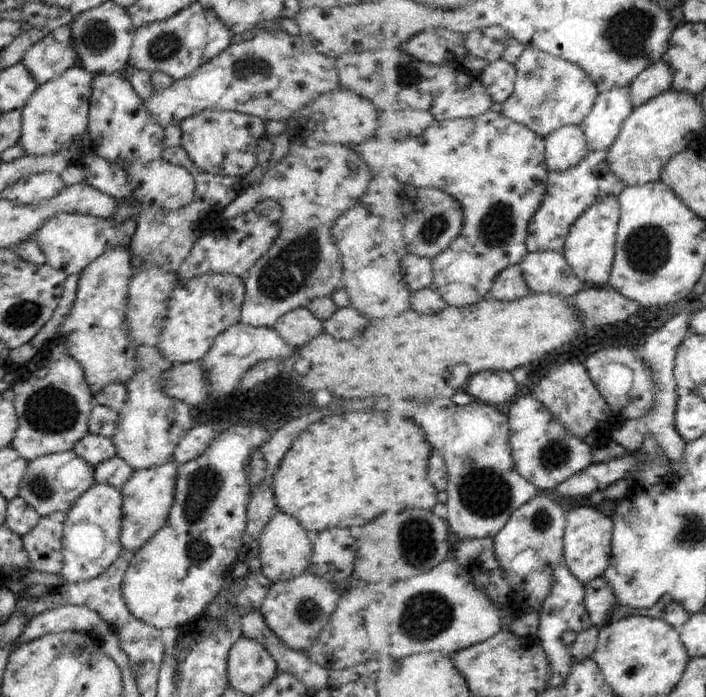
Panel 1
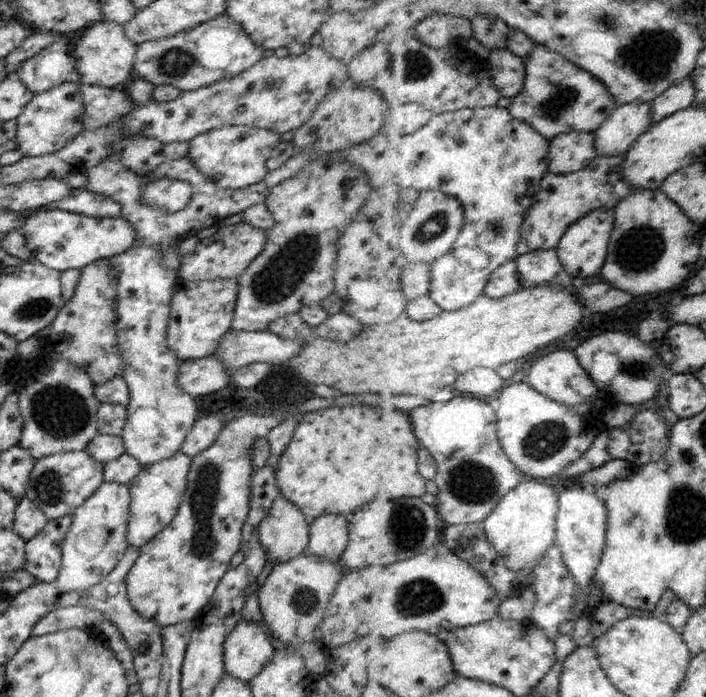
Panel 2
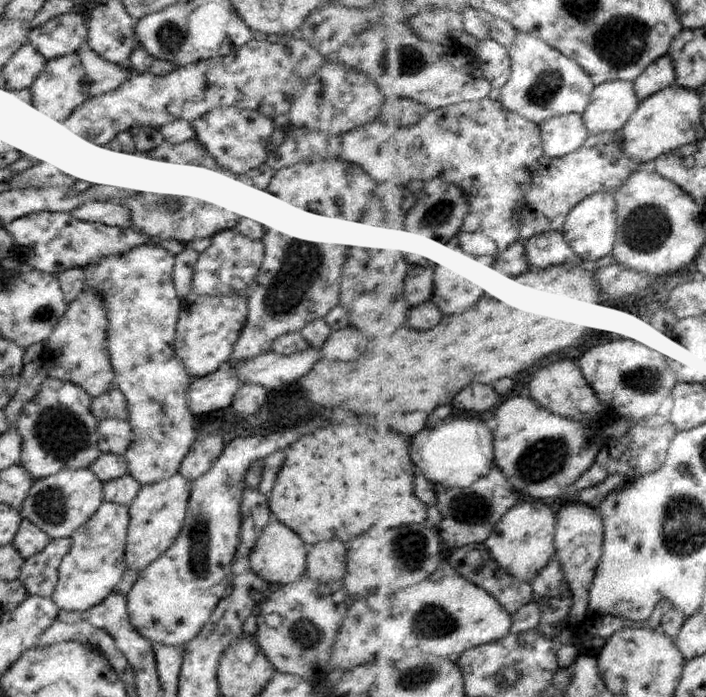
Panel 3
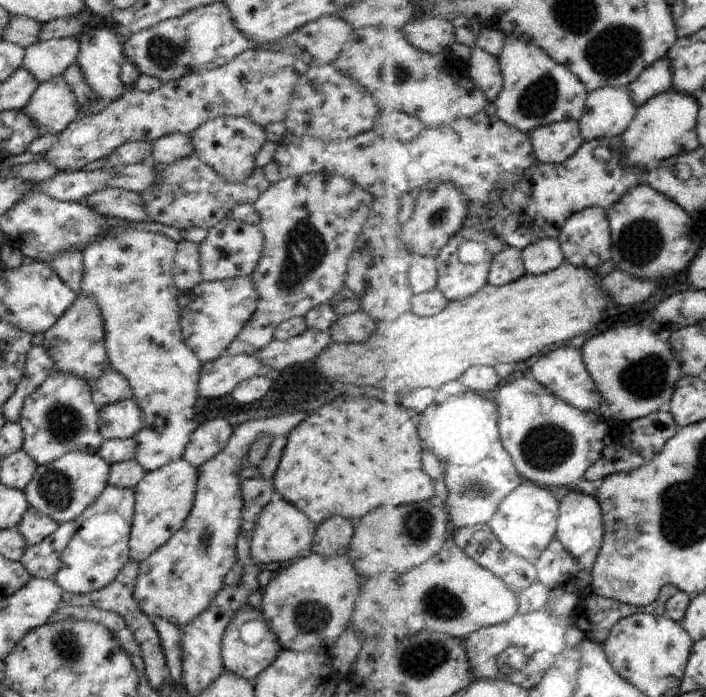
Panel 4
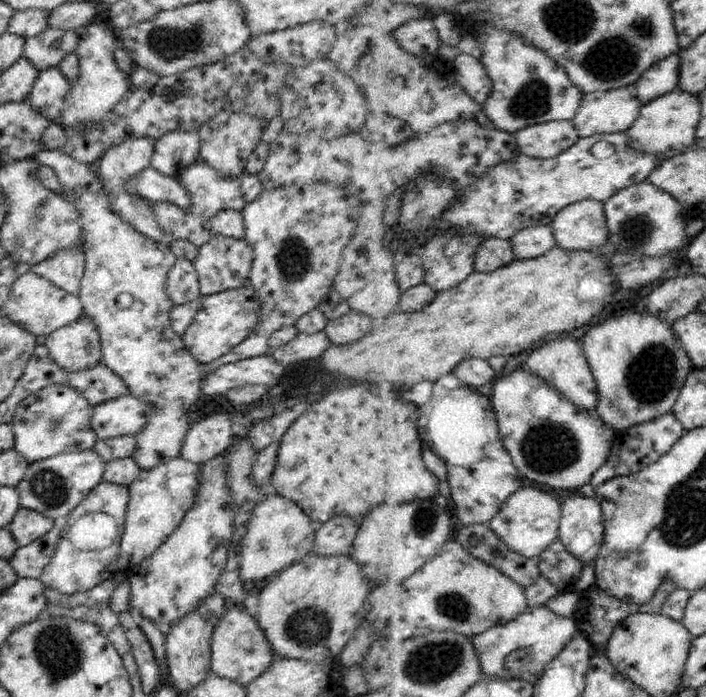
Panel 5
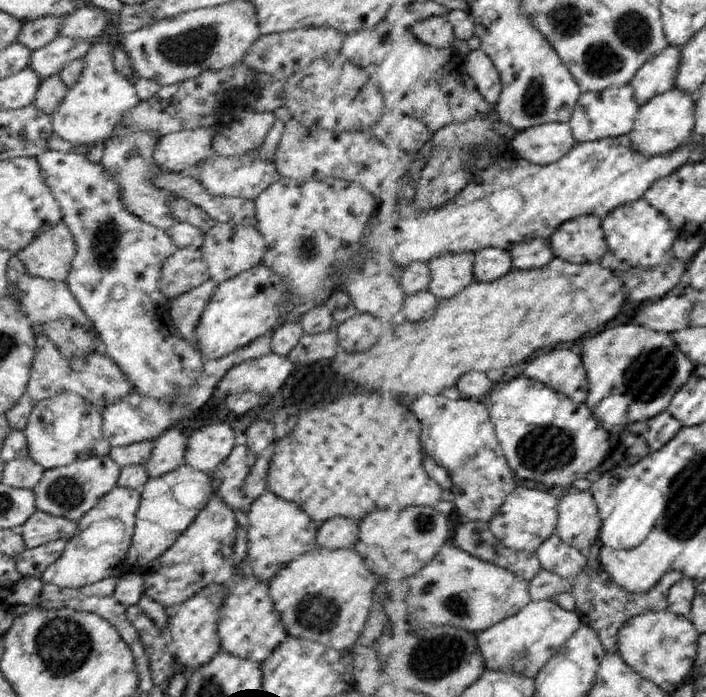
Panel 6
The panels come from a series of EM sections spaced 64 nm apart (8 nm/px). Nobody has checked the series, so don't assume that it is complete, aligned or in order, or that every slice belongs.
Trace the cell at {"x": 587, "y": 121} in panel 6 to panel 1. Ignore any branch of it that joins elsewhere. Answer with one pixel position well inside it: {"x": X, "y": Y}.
{"x": 612, "y": 111}

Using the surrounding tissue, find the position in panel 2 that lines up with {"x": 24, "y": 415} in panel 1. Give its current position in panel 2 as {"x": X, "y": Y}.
{"x": 32, "y": 415}

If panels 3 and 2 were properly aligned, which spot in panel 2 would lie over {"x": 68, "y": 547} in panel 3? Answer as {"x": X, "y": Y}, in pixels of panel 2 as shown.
{"x": 69, "y": 527}

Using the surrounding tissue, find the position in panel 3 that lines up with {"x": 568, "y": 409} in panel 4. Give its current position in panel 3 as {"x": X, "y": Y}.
{"x": 565, "y": 418}

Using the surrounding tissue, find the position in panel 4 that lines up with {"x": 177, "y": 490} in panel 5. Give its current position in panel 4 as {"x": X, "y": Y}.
{"x": 181, "y": 489}

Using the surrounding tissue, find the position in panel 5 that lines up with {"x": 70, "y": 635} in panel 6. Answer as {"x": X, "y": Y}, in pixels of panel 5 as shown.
{"x": 67, "y": 640}

